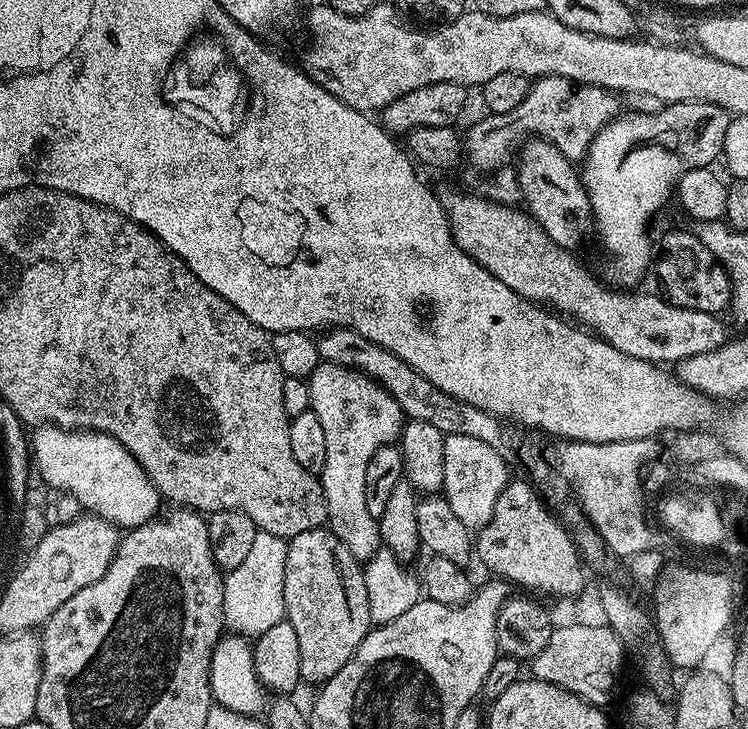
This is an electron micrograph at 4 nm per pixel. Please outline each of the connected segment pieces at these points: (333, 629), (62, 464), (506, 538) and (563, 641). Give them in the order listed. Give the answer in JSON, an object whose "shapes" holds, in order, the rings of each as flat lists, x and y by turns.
{"shapes":[[[327,527,315,528,314,530,306,530,302,534,291,537,287,541,288,549,286,550,286,566,282,573,284,581,284,615,290,622,290,626,294,626,294,634,298,634,298,658,300,659,300,678,305,685,316,684,315,686,323,686,327,680,334,678,334,674,338,674,338,670,342,670,342,666,346,666,350,662,350,658,354,654,354,650,358,650,358,646,362,642,362,638,366,638,369,628,373,627,370,618,370,607,367,601,366,582,364,581,364,569,361,561,354,558,354,554,350,554,350,550,346,550,346,546,339,538,332,533]],[[49,423,33,432,36,433,30,436,30,452,34,457,34,468,49,489,73,495,81,509,109,520,121,530,131,530,147,520,157,519,162,505,159,490,150,482,134,454,109,432,69,430]],[[509,479,508,485,498,496,498,503,494,506,494,515,490,518,490,522,486,522,486,526,475,533,475,559,477,561,480,559,492,571,489,573,493,577,507,580,509,585,521,584,524,587,521,589,531,590,533,593,549,592,552,596,576,596,584,588,585,565,576,547,573,533,567,532,548,513,547,506,540,501,539,494,534,490,536,488,527,479,524,480]],[[603,623,564,624,553,627,546,650,530,662,531,675,574,694,588,704,608,706,616,696,620,675,624,672,626,653,614,630]]]}

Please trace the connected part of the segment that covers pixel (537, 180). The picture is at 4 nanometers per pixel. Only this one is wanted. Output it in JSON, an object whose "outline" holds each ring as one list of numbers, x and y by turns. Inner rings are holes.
{"outline":[[543,138,529,139,519,149,518,155,520,155,520,160,518,156,518,163,515,165,515,170,518,181,518,192,522,197,522,204,523,200,525,204,523,204,523,207,526,209,528,215,535,220,536,224,542,226,544,233,554,242,558,242,558,246,569,250,576,250,576,247,587,236,590,236,594,228,588,191,584,188,584,182,577,165,573,161,567,160,562,154,562,150,558,150,558,146,554,146,549,140]]}

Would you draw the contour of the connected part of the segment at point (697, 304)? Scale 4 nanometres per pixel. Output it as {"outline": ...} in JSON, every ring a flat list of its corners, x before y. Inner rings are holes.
{"outline":[[672,228,661,238,661,240,658,240,658,251,654,256,654,276,655,272,657,278,660,279,661,286,664,287,664,289,662,289,663,295,675,308,685,308,686,310,698,310,699,312,714,312,720,314,723,313,723,308,725,311,725,309,732,303,732,282,728,279,728,273,724,271,720,262,714,258,714,254,710,254,710,250,706,250,706,246,702,246,702,242,696,236,695,231,689,230,689,232,687,232,684,228]]}

